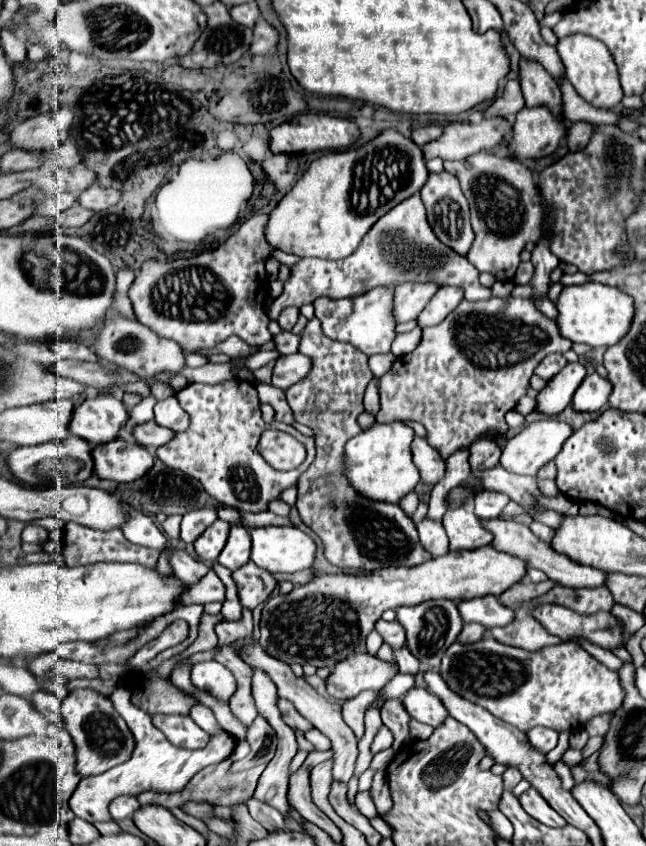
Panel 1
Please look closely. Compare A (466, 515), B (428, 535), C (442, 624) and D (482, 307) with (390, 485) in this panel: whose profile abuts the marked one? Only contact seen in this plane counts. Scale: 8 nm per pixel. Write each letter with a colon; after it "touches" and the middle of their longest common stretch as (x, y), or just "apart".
A: apart
B: apart
C: apart
D: touches (390, 422)

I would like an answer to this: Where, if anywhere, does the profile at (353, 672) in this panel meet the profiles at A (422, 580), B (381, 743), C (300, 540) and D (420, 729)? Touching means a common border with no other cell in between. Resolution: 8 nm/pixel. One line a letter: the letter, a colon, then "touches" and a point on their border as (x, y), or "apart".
A: touches (342, 659)
B: apart
C: apart
D: apart

